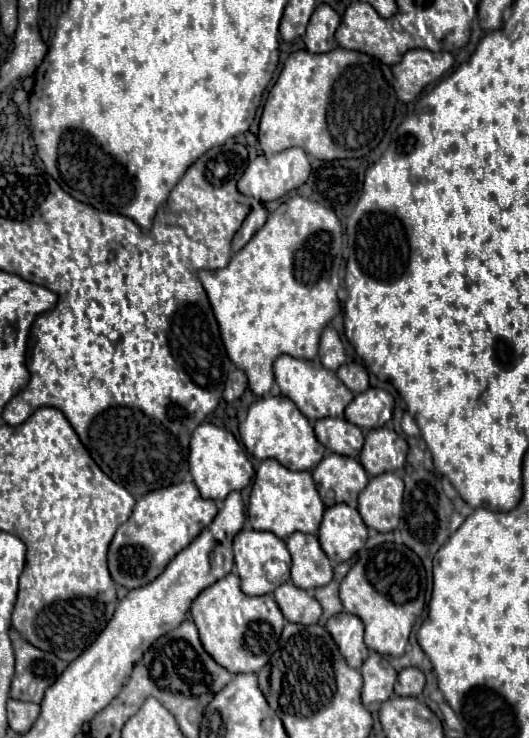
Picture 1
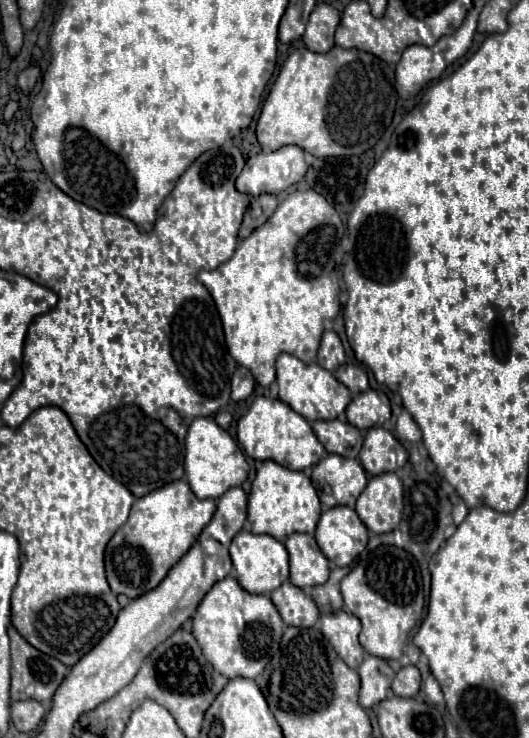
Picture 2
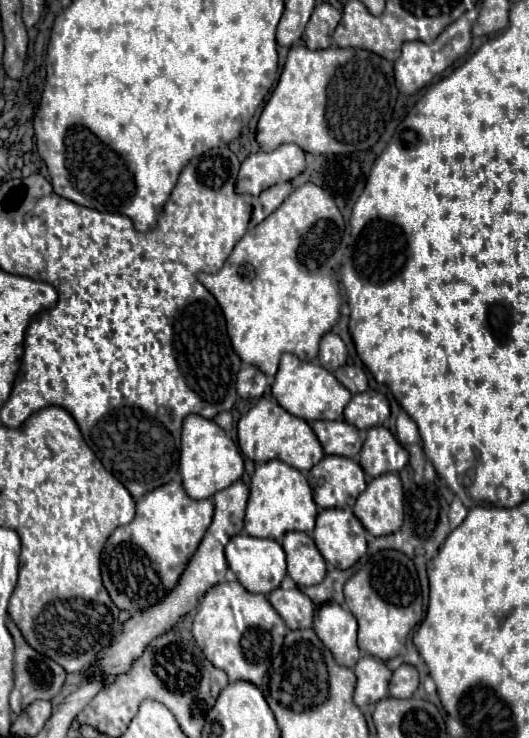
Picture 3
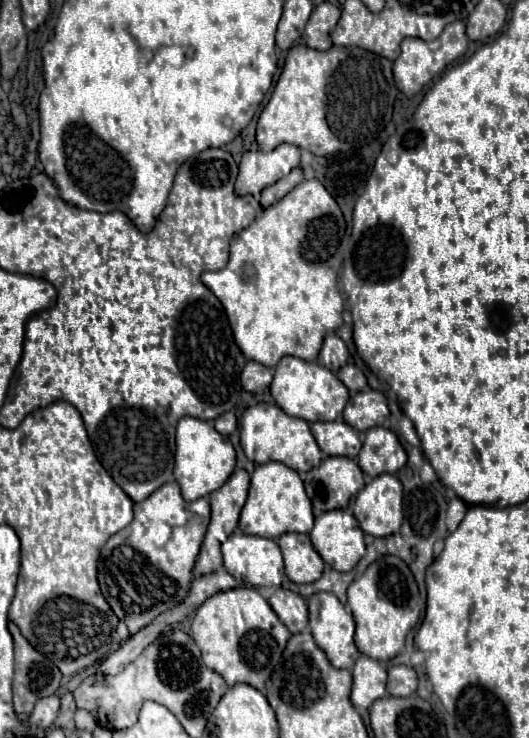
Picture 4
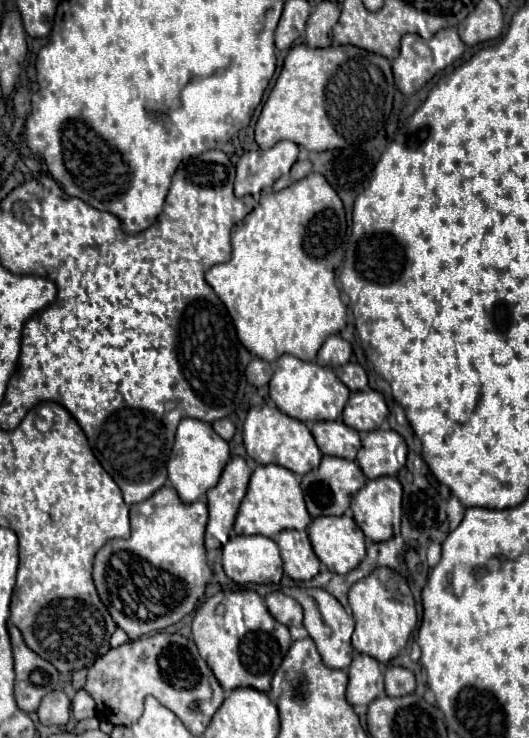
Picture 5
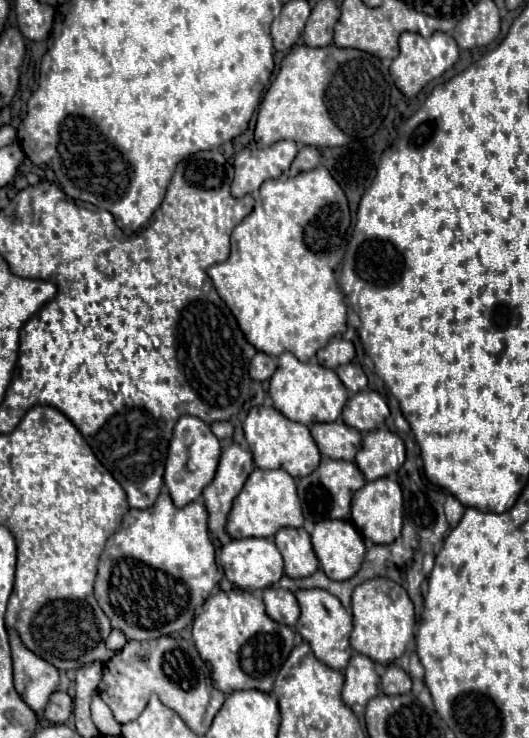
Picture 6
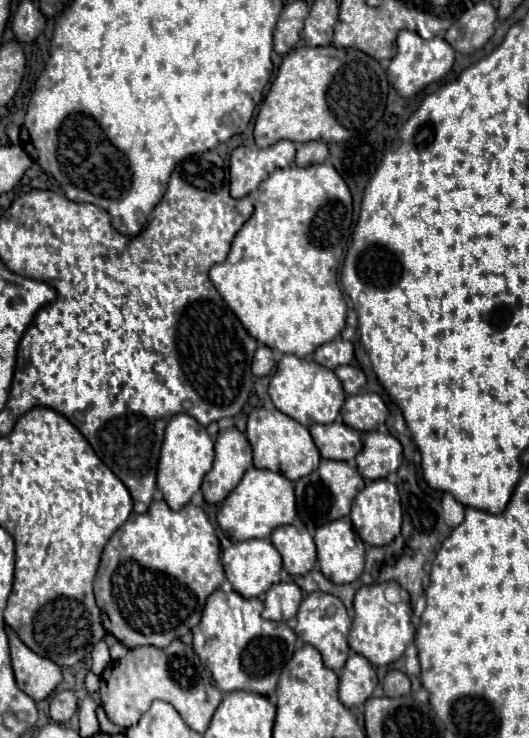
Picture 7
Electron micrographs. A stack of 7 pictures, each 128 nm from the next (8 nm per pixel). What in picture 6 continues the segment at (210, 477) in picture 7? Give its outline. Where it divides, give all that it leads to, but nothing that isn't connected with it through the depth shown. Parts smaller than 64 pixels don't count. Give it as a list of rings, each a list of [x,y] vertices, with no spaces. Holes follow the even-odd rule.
[[[230,444],[220,458],[212,484],[204,488],[204,502],[210,514],[208,528],[212,534],[222,536],[226,532],[226,520],[232,510],[234,498],[246,484],[246,478],[254,470],[252,454],[238,444]]]

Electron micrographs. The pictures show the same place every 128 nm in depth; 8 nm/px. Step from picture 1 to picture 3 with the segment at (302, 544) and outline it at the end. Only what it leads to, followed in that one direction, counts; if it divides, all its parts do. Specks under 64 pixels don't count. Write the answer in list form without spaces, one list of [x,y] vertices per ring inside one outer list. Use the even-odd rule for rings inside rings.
[[[288,532],[282,540],[288,560],[288,576],[298,586],[320,584],[326,576],[326,560],[306,532]]]

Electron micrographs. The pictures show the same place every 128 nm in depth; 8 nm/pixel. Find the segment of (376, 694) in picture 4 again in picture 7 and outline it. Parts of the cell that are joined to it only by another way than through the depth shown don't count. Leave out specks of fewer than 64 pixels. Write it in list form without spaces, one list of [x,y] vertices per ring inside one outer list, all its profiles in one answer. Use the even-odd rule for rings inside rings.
[[[352,652],[340,676],[340,700],[344,706],[364,704],[378,684],[374,666],[360,654]]]

